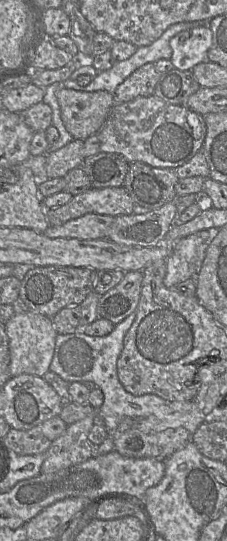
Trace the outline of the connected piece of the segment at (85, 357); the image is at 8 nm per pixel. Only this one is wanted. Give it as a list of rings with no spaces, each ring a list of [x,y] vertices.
[[[136,312],[131,313],[123,321],[115,325],[114,330],[101,337],[88,336],[85,333],[57,334],[54,355],[50,371],[58,374],[68,383],[92,382],[103,392],[104,402],[96,409],[97,421],[107,429],[109,436],[95,447],[95,455],[107,454],[114,449],[113,435],[117,433],[117,425],[123,418],[144,418],[157,412],[168,401],[155,394],[135,396],[129,393],[118,378],[117,361],[122,352],[124,337],[136,319]]]

